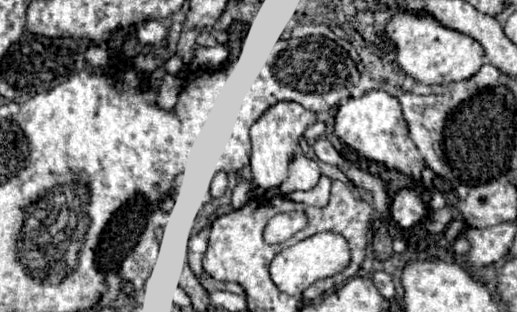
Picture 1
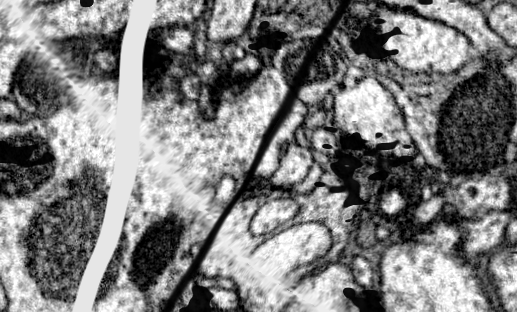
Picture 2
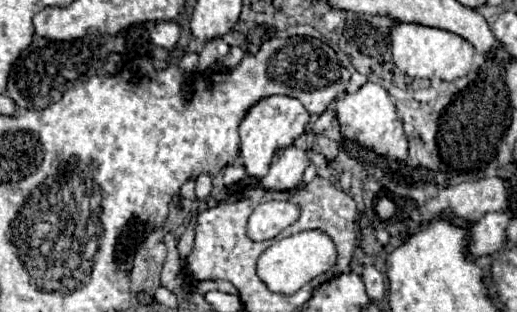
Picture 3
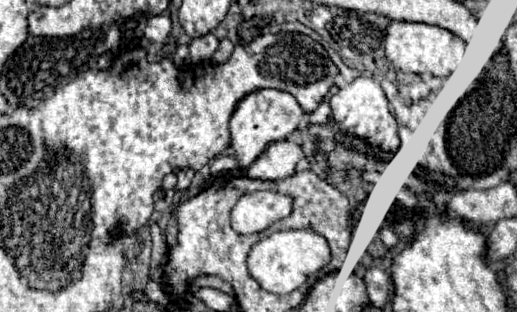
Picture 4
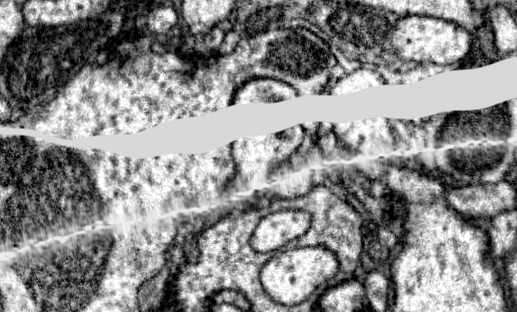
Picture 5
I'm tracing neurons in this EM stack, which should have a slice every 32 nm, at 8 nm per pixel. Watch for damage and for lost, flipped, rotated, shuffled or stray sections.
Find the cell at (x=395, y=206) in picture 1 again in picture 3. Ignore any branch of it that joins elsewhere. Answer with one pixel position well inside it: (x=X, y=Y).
(x=386, y=208)

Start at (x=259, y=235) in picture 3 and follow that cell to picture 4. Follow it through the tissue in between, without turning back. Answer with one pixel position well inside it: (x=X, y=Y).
(x=256, y=211)

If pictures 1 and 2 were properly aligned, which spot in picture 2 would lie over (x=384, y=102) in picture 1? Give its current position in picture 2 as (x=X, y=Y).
(x=380, y=94)

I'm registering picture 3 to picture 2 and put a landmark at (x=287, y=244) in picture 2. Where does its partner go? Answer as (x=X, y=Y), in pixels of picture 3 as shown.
(x=294, y=253)

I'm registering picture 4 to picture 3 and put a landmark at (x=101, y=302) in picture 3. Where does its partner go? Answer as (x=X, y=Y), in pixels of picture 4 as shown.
(x=92, y=297)

